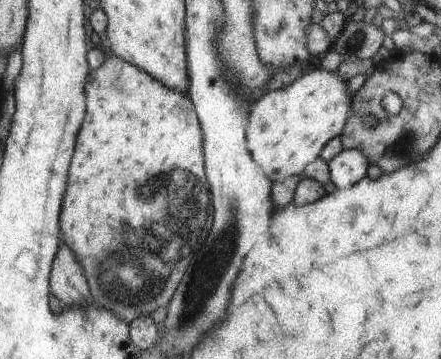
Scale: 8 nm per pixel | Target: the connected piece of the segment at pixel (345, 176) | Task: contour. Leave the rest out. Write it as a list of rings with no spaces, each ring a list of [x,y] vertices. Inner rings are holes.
[[[342,149],[328,162],[328,173],[335,187],[347,189],[367,175],[369,164],[369,158],[360,149]]]

